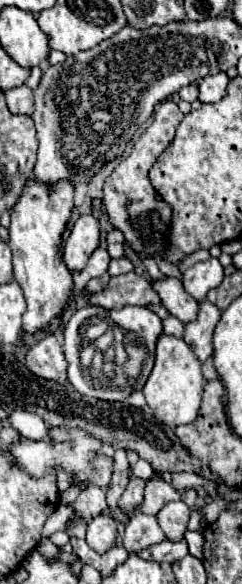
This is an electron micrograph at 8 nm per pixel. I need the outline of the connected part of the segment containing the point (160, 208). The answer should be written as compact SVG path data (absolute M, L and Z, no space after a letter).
M162 101L156 105L154 121L152 125L142 133L142 137L136 141L130 157L126 157L106 179L104 183L104 205L110 215L110 223L122 231L126 243L134 253L150 259L162 259L162 255L168 251L168 231L172 221L172 207L156 193L148 179L148 171L154 165L154 161L166 151L166 147L174 141L174 133L178 123L182 121L182 111L174 101Z

